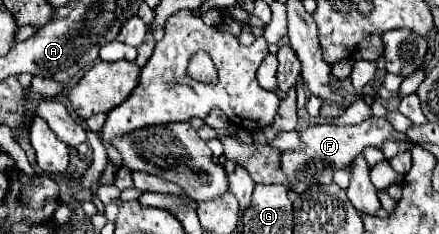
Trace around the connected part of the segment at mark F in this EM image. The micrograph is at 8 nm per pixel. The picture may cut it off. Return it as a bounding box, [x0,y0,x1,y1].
[281,116,407,194]

